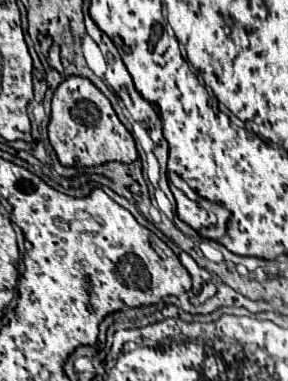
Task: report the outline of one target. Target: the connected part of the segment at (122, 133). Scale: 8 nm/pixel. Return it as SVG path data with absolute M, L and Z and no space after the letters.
M66 77L52 97L48 139L64 167L98 167L110 161L134 163L138 159L130 131L120 123L110 101L84 77Z

